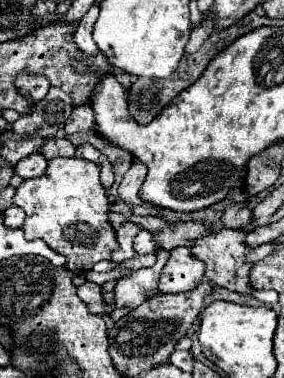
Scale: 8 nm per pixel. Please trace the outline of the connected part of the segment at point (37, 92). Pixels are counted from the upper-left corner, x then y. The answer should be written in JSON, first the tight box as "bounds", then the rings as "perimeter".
{"bounds":[16,73,50,103],"perimeter":[[[20,73],[16,77],[16,87],[22,95],[30,97],[32,103],[38,103],[50,89],[50,83],[46,77],[36,77],[36,75],[26,75],[26,73]]]}

